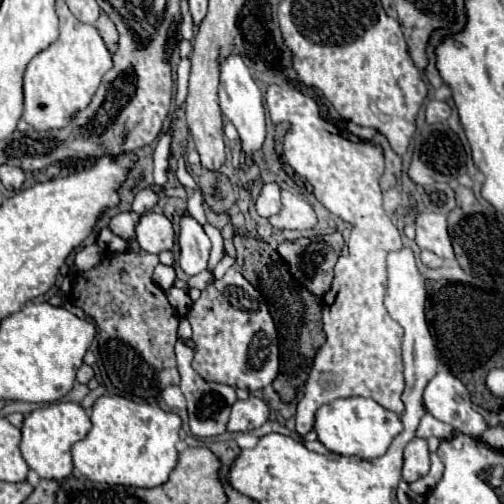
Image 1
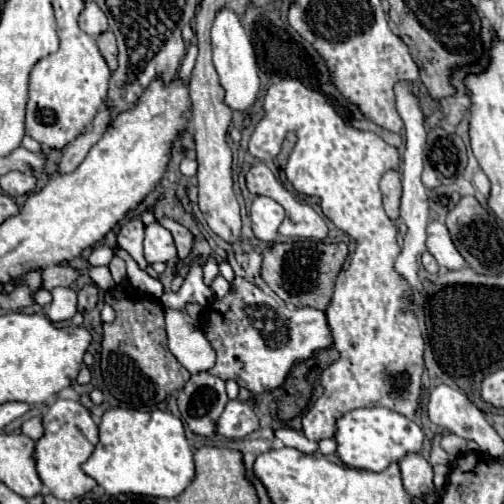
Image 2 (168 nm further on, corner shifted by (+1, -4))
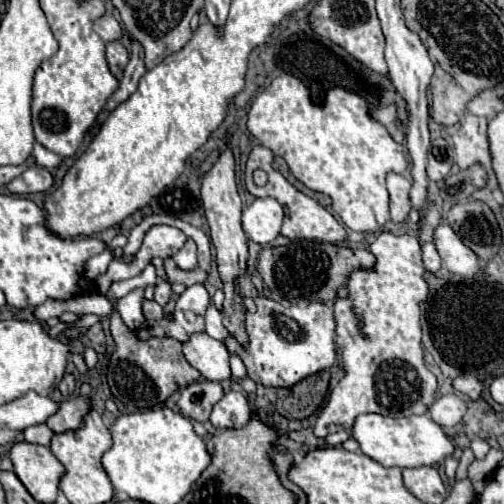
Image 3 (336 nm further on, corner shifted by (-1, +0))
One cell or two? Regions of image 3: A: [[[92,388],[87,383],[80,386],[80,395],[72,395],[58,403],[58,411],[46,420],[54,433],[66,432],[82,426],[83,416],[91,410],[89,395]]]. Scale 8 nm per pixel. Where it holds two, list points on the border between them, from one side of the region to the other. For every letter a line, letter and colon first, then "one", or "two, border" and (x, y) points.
A: one

